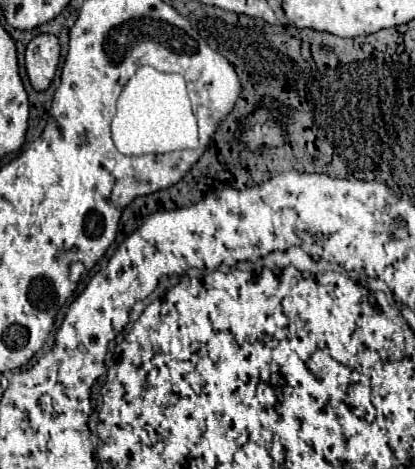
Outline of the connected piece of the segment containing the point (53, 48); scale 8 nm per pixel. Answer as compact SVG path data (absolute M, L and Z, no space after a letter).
M55 35L35 37L25 51L25 69L35 91L45 91L59 65L59 41Z

